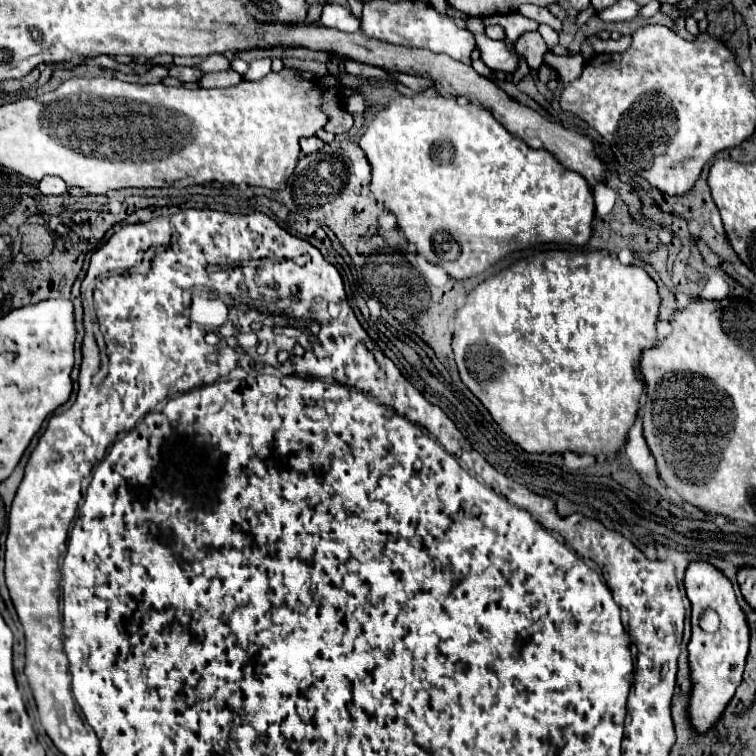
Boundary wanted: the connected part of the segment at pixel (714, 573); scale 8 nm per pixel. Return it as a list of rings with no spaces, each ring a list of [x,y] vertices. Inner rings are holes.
[[[691,562],[687,572],[685,572],[685,590],[687,590],[687,598],[691,602],[691,628],[693,628],[691,640],[687,644],[689,668],[691,668],[691,686],[693,686],[691,688],[691,696],[689,696],[689,704],[687,704],[687,716],[689,716],[689,722],[695,728],[695,732],[703,734],[703,732],[709,732],[713,724],[719,722],[719,718],[723,716],[727,704],[735,696],[737,686],[741,684],[745,658],[747,658],[747,650],[749,650],[749,628],[747,628],[747,622],[745,622],[745,614],[743,614],[743,610],[737,604],[737,598],[735,598],[731,582],[715,566],[711,566],[707,562]],[[705,608],[713,608],[719,614],[719,618],[721,618],[721,626],[719,626],[717,632],[701,630],[699,614]]]

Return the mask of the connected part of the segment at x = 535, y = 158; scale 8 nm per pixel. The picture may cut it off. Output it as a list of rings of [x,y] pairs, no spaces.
[[[425,90],[415,100],[409,96],[399,96],[391,100],[367,126],[365,134],[359,140],[359,146],[363,148],[371,168],[373,168],[373,180],[371,180],[371,192],[375,194],[377,202],[381,202],[391,214],[397,218],[397,228],[405,234],[405,238],[415,246],[417,254],[425,256],[427,262],[441,266],[451,278],[465,280],[471,276],[479,276],[485,270],[489,270],[493,264],[497,264],[501,258],[505,258],[511,252],[533,248],[535,244],[573,244],[573,246],[585,246],[591,236],[591,222],[595,216],[595,202],[591,194],[589,182],[579,176],[577,172],[571,172],[559,164],[551,152],[547,150],[533,150],[517,136],[511,136],[485,108],[479,108],[477,104],[457,104],[457,100],[449,100],[437,94],[437,90]]]

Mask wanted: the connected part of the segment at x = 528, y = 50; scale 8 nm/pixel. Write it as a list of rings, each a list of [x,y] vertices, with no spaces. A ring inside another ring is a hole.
[[[527,32],[527,34],[523,34],[515,42],[515,48],[519,50],[519,54],[527,60],[527,64],[533,70],[539,70],[539,66],[543,64],[543,54],[547,52],[547,44],[545,44],[545,40],[541,38],[539,32]]]

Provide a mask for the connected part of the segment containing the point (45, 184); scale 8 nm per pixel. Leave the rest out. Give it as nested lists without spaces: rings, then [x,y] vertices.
[[[47,176],[47,178],[43,178],[39,182],[39,190],[41,190],[41,194],[63,194],[67,190],[67,186],[65,186],[65,182],[61,178]]]

